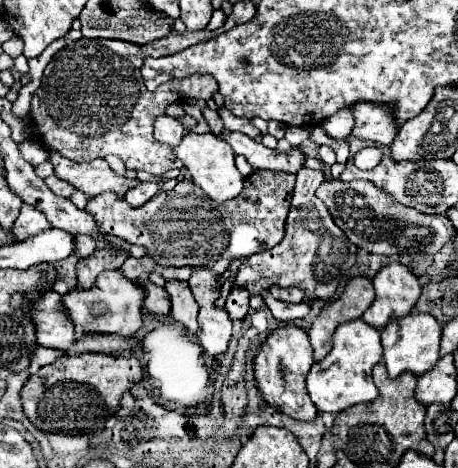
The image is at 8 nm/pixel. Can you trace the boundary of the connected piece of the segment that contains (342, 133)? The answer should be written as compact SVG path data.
M339 109L333 117L329 117L327 121L323 121L323 129L327 131L327 135L331 135L333 139L345 139L351 135L355 127L355 119L351 109Z

